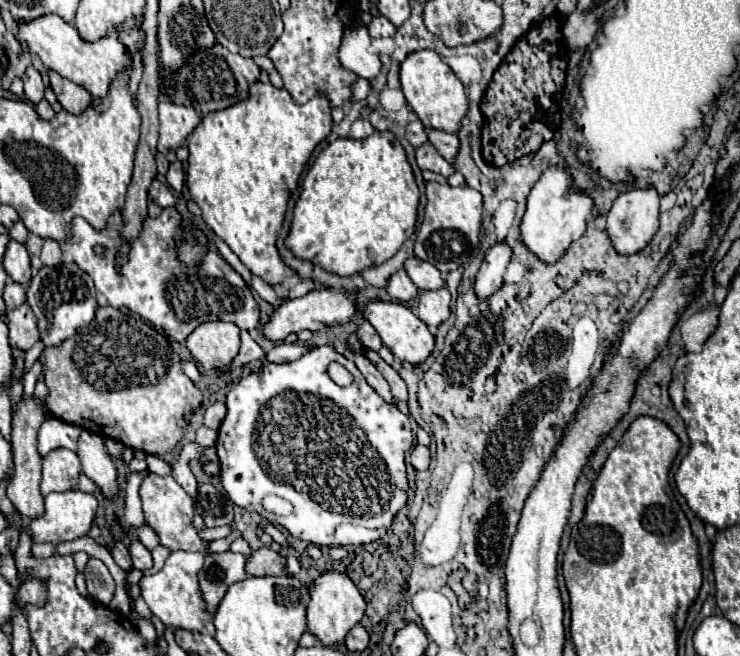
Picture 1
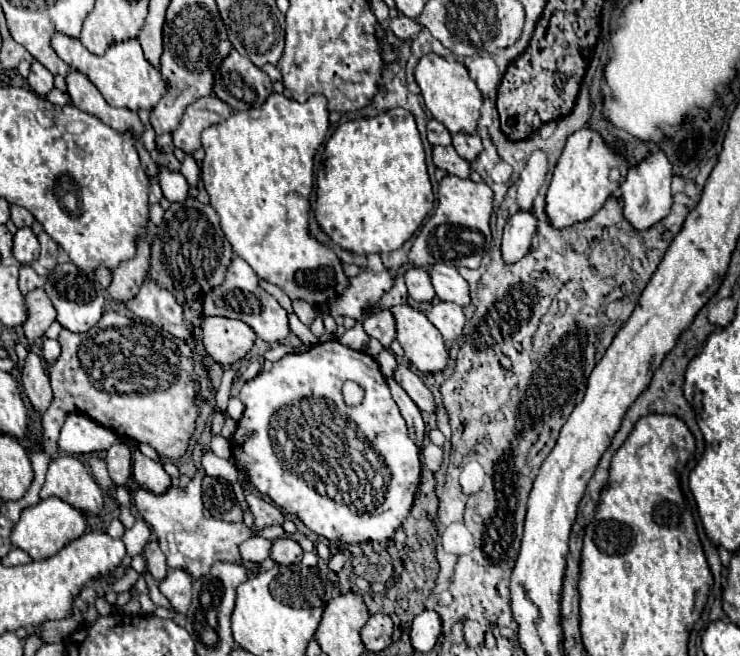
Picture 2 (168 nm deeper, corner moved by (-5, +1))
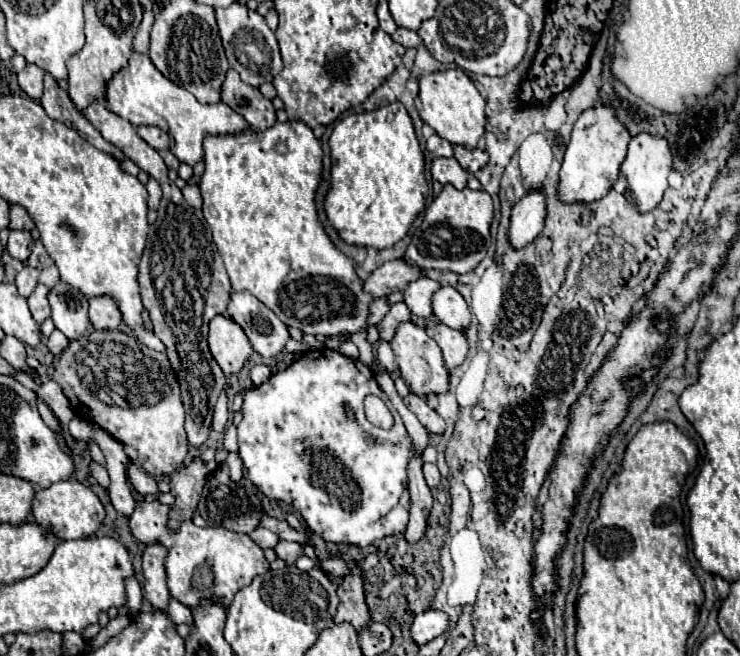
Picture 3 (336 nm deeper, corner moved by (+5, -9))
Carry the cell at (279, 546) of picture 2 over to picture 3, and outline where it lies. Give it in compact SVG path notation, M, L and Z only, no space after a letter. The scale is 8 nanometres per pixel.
M281 540L281 542L275 546L275 554L277 554L277 558L281 558L285 564L293 566L295 560L297 560L299 556L303 556L303 550L301 550L301 544L297 544L297 542L283 542L283 540Z

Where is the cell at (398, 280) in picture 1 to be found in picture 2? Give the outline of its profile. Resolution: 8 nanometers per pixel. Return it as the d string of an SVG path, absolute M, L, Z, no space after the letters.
M409 268L405 272L405 284L409 296L417 302L431 302L435 298L435 290L431 286L431 276L425 268Z

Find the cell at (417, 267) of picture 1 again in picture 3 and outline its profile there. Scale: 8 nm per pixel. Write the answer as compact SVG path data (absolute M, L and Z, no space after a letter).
M441 286L433 294L433 314L437 316L439 322L455 330L465 330L471 322L467 302L453 286Z

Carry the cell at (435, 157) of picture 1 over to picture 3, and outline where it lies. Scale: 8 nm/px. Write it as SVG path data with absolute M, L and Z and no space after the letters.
M435 158L431 164L431 176L433 180L451 184L457 190L463 190L467 186L467 172L457 164L455 158Z

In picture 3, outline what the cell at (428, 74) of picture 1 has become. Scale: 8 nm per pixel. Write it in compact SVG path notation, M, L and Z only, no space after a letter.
M461 68L433 72L419 78L419 116L429 124L443 140L461 144L465 148L477 148L479 138L485 132L485 100Z

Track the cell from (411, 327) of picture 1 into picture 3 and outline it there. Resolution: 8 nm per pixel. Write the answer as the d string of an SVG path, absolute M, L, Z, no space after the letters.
M403 322L391 340L391 348L395 352L401 376L413 394L439 394L449 390L449 372L443 364L441 350L437 348L437 342L427 334L425 328L419 328L413 322Z

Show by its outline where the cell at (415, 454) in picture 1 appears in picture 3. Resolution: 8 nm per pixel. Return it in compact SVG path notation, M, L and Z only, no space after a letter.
M425 462L425 464L423 464L423 474L425 474L425 480L427 480L427 484L429 484L431 488L433 488L433 486L437 486L437 484L439 484L439 480L441 480L439 470L437 470L437 466L435 466L435 464Z

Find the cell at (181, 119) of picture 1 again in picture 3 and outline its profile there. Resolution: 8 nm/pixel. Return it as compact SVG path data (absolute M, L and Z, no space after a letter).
M133 52L127 68L119 70L107 84L105 106L117 116L129 120L133 126L155 124L167 134L171 134L171 152L185 164L195 164L203 160L201 140L207 134L233 134L249 128L247 120L233 112L227 104L199 104L191 92L169 82L161 72L153 68L148 55Z

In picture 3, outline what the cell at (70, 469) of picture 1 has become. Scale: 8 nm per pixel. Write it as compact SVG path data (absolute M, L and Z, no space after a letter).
M75 478L69 480L59 480L51 484L49 488L41 488L35 492L33 498L33 518L43 526L53 532L57 532L57 540L71 540L71 538L89 538L97 532L105 518L103 504L99 502L97 494L81 484Z

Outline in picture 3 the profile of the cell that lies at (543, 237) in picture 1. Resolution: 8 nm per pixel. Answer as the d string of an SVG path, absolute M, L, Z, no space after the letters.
M607 106L585 110L573 126L571 140L559 172L559 200L565 204L593 204L601 200L617 182L619 166L627 156L631 136Z

